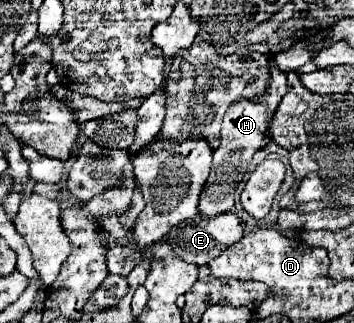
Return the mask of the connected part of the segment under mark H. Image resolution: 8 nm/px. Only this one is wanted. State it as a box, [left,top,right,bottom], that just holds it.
[200,59,286,217]

